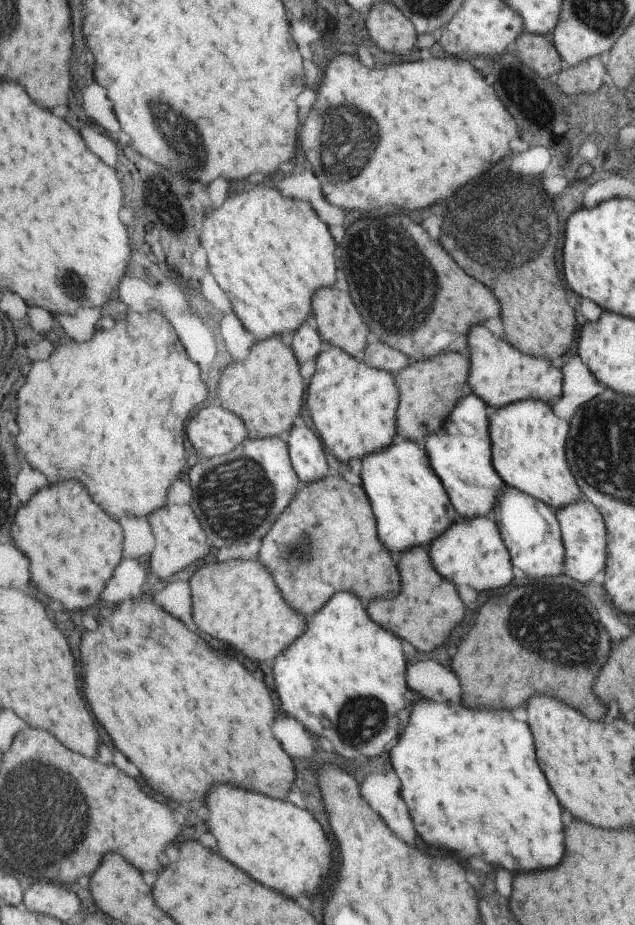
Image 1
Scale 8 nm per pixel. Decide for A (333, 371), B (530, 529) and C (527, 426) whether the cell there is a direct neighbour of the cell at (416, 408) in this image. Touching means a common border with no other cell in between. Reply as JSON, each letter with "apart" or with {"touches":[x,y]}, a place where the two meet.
{"A":{"touches":[399,405]},"B":"apart","C":"apart"}

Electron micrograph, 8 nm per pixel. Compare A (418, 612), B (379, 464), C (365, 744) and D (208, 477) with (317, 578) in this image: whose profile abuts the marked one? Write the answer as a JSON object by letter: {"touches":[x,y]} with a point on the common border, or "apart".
{"A":{"touches":[401,585]},"B":{"touches":[377,522]},"C":{"touches":[335,595]},"D":{"touches":[284,512]}}

